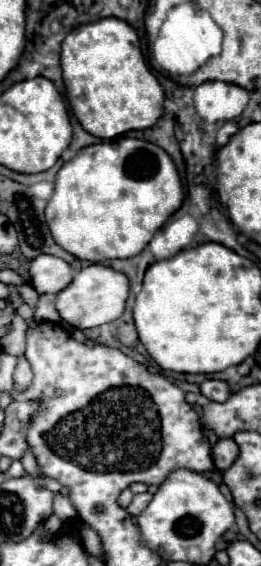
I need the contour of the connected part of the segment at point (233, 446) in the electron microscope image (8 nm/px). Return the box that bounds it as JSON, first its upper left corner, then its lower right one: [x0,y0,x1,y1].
[213,439,239,471]

